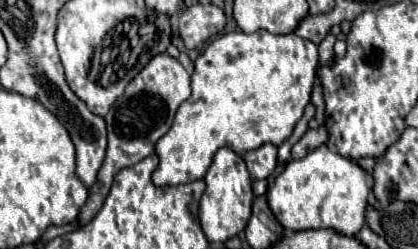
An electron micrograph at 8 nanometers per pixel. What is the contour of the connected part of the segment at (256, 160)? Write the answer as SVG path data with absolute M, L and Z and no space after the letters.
M263 144L257 150L243 154L243 160L253 180L265 180L277 168L277 148L273 144Z

